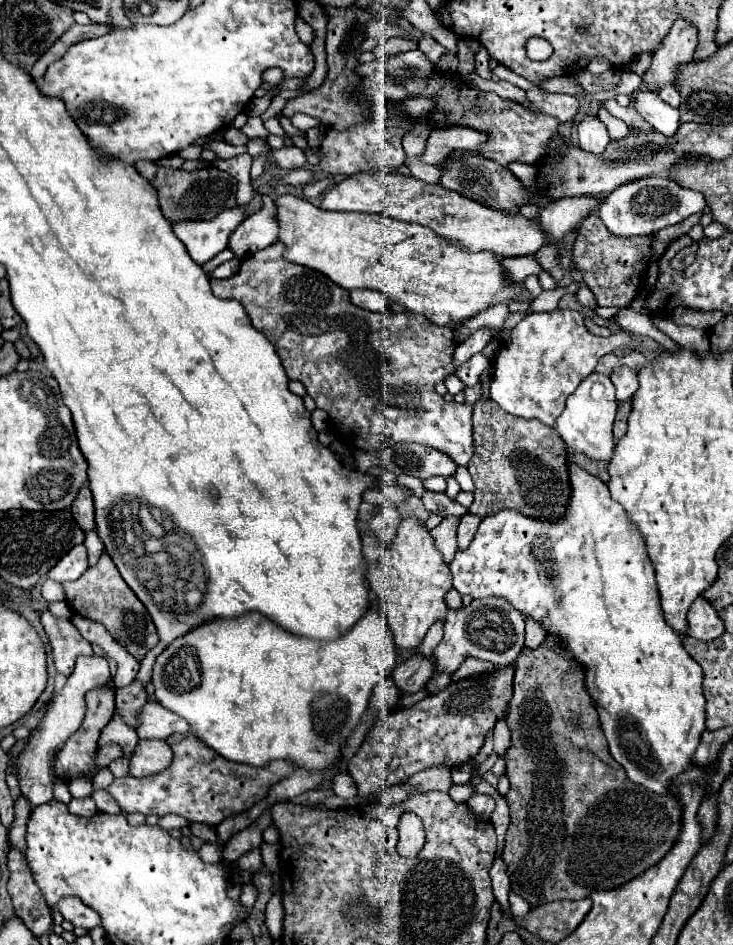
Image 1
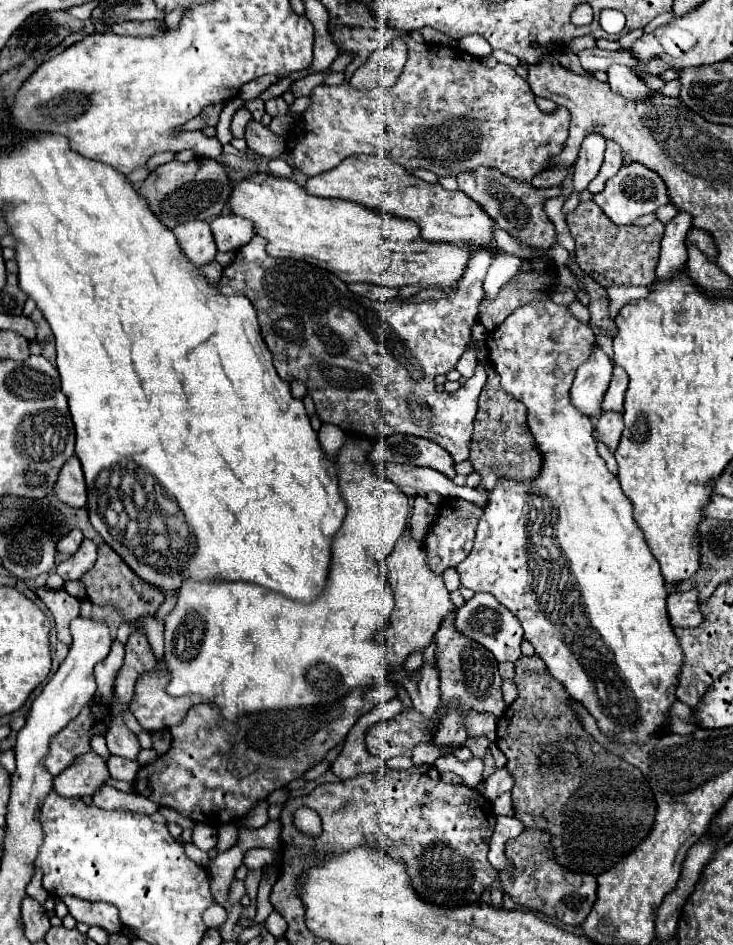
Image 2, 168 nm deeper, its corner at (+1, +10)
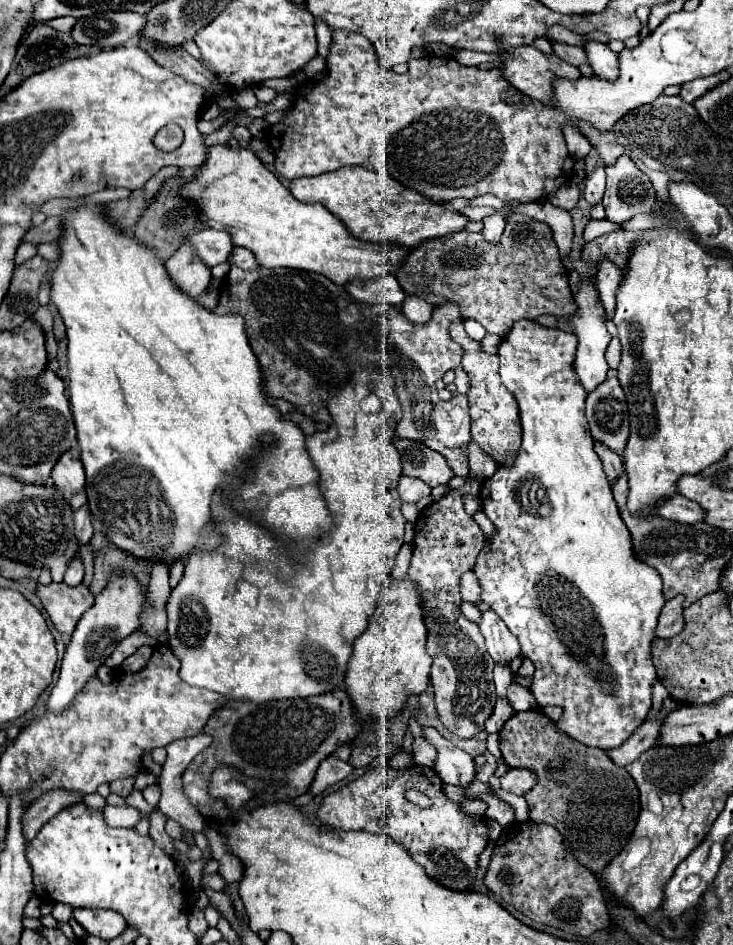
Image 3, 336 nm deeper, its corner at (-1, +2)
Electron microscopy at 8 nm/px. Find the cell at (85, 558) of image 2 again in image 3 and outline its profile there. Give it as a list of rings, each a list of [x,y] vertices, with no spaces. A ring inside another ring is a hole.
[[[74,558],[64,572],[64,582],[68,586],[78,586],[82,582],[82,578],[84,578],[84,562],[80,558]]]

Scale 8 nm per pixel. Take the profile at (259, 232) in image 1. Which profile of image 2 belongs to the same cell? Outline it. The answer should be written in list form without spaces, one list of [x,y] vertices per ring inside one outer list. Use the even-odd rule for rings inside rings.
[[[234,214],[214,218],[210,222],[210,230],[214,236],[216,248],[220,252],[236,252],[244,244],[248,244],[250,238],[256,234],[254,224],[250,220],[234,216]]]

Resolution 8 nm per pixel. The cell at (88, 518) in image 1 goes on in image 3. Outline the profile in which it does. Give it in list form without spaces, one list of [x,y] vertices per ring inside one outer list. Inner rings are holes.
[[[74,444],[62,458],[56,462],[52,470],[54,488],[68,500],[70,496],[84,492],[84,468],[80,462],[80,448]]]

